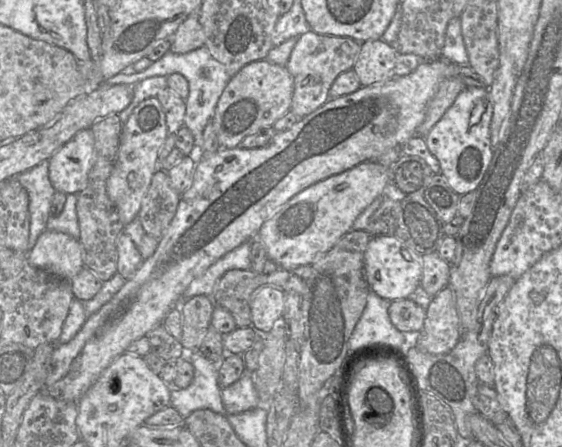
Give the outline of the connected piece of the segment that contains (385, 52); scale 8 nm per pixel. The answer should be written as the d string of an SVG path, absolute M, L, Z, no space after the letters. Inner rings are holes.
M382 39L361 43L354 71L362 86L379 85L396 77L397 52Z

